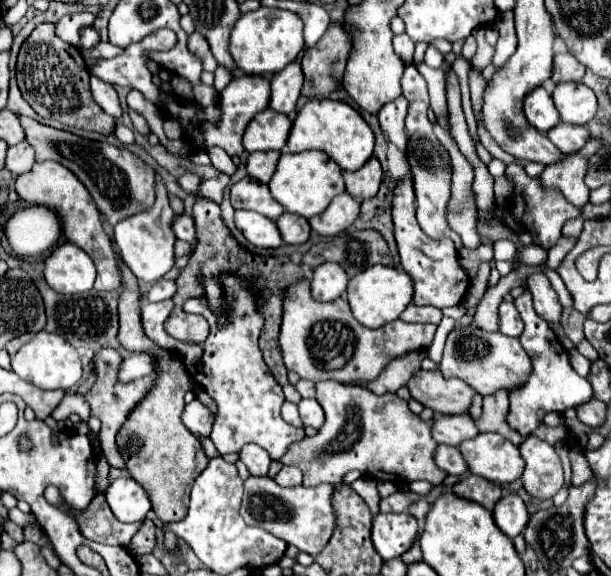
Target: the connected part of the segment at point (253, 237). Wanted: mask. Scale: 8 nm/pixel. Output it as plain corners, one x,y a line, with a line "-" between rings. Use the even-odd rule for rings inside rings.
235,211
235,223
255,247
275,249
275,247
283,245
277,223
273,219
269,219
269,217
263,217
261,213

